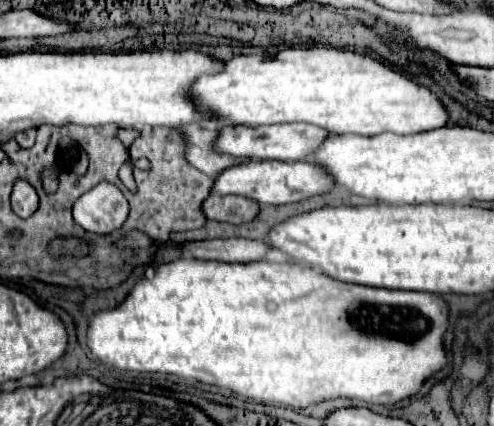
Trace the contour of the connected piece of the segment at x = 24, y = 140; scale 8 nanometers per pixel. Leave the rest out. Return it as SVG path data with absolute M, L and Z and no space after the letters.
M31 127L31 129L25 129L25 131L21 131L21 133L17 133L17 143L21 145L21 147L33 147L35 145L35 135L37 135L37 129L35 127Z

